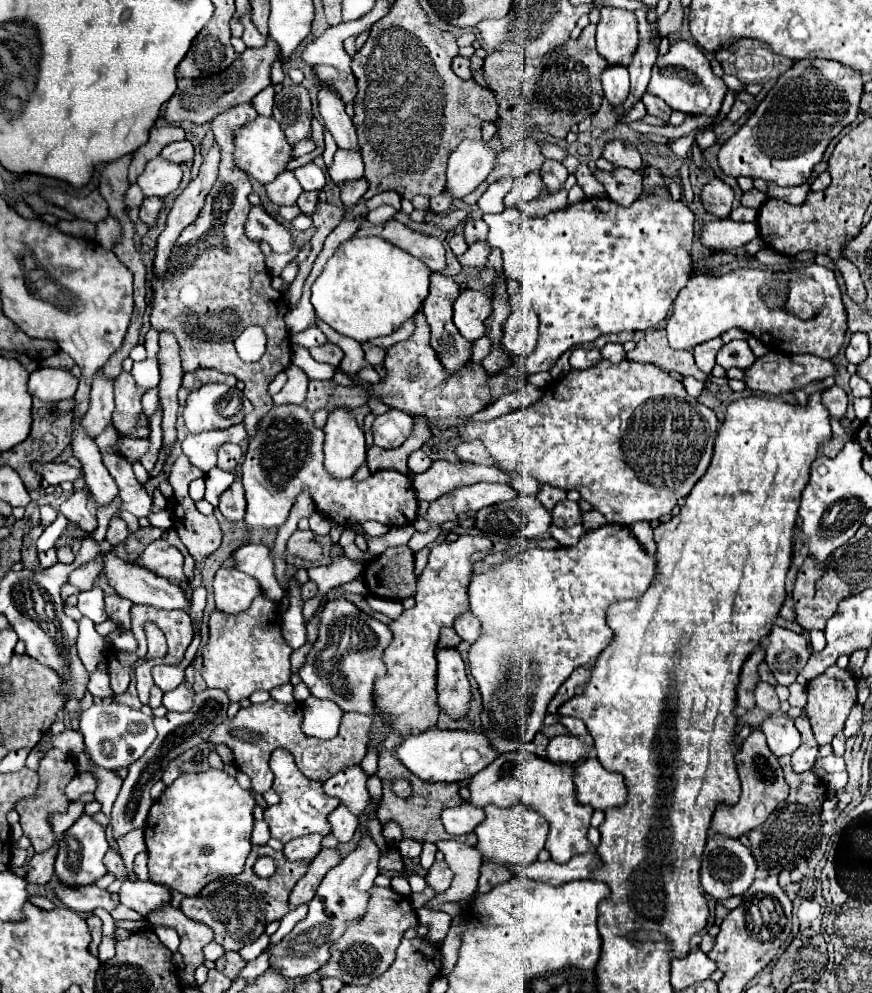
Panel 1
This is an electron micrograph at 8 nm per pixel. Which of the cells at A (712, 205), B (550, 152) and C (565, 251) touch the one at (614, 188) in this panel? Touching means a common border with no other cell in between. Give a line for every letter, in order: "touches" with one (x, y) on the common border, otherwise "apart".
A: apart
B: apart
C: touches (624, 206)

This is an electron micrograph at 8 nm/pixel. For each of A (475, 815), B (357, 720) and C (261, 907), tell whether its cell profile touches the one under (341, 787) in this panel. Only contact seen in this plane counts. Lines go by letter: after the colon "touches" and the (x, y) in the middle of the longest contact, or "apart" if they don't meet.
A: apart
B: touches (340, 771)
C: apart

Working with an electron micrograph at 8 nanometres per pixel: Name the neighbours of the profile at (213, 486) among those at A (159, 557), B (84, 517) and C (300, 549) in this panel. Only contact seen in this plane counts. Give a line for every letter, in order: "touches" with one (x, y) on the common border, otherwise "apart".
A: apart
B: apart
C: apart

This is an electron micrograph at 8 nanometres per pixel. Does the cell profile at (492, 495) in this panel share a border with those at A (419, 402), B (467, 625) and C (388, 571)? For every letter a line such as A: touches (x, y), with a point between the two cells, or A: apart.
A: apart
B: apart
C: touches (410, 549)

